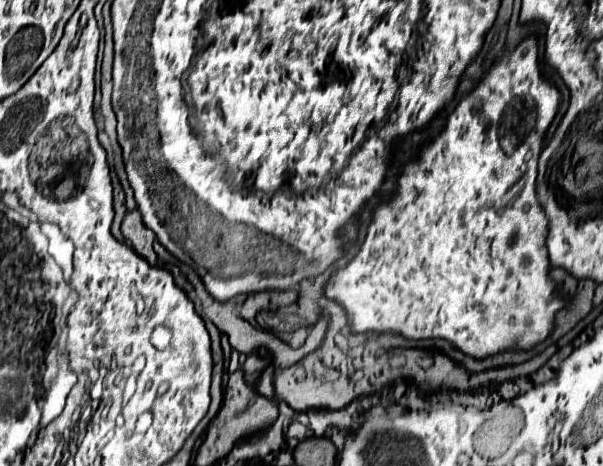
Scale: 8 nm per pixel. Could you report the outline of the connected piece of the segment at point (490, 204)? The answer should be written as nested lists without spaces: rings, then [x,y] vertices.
[[[530,37],[524,43],[520,43],[514,51],[502,55],[494,67],[484,75],[482,83],[464,97],[456,109],[446,119],[446,129],[440,137],[436,137],[432,143],[422,147],[422,153],[416,163],[410,163],[404,167],[404,173],[398,181],[398,195],[390,203],[382,203],[374,211],[374,219],[368,227],[366,239],[358,251],[358,255],[346,265],[346,269],[340,269],[332,275],[326,297],[332,297],[344,305],[348,311],[348,319],[352,323],[354,333],[362,331],[394,331],[398,335],[410,337],[410,339],[426,339],[426,337],[442,337],[452,341],[458,349],[464,353],[470,353],[474,357],[486,357],[494,355],[504,349],[522,347],[528,349],[548,337],[548,333],[554,329],[554,315],[564,305],[560,301],[560,295],[554,287],[554,283],[548,279],[548,255],[544,247],[546,239],[546,215],[538,203],[536,197],[536,175],[538,175],[538,155],[544,147],[544,133],[554,119],[560,105],[560,93],[548,83],[540,69],[538,69],[538,47],[536,39]]]

